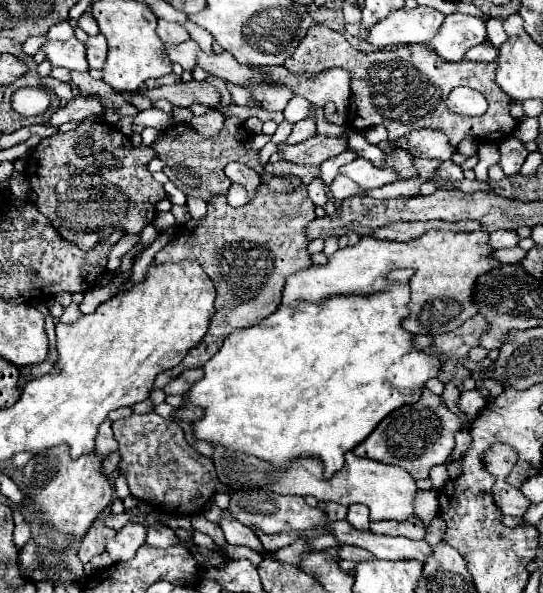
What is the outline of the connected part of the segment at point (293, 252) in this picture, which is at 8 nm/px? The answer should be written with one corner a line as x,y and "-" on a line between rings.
277,161
267,165
269,173
293,173
303,179
303,185
291,195
275,195
267,183
261,181
253,203
243,207
229,207
225,197
217,195
209,201
205,219
191,219
185,223
177,237
155,255
157,263
165,261
197,261
209,279
217,287
215,315
211,319
207,335
201,343
187,353
183,363
167,373
161,373
155,381
155,387
165,387
169,379
177,377
181,371
191,367
203,367
207,357
213,357
223,345
223,339
235,329
245,329
261,323
269,317
281,303
281,289
285,279
297,269
307,269
311,257
307,253
305,227
315,219
315,205
307,195
307,185
319,177
319,167
311,165
293,165
289,161

